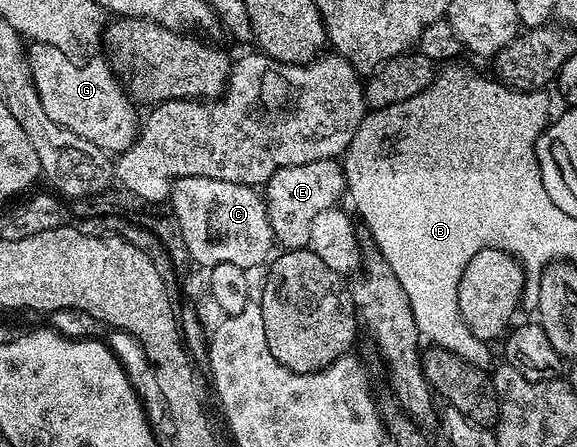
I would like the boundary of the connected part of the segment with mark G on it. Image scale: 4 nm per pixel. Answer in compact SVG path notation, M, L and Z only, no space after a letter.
M37 43L27 49L27 54L42 110L46 110L58 126L74 130L78 138L93 143L107 154L125 152L136 141L137 109L126 95L111 63L103 55L92 56L85 64L75 64L71 60L73 57L58 46Z

